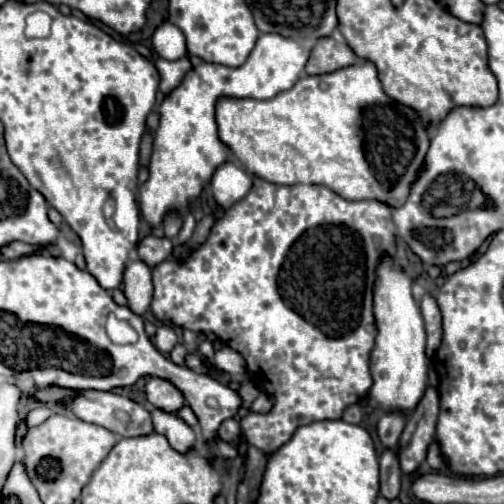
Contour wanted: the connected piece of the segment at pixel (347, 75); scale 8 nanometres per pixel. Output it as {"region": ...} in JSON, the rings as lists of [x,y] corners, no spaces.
{"region":[[[372,62],[352,64],[320,76],[302,76],[290,90],[270,100],[220,98],[216,118],[220,140],[230,148],[234,160],[254,176],[284,186],[320,184],[346,200],[370,198],[390,208],[402,206],[410,196],[410,186],[424,170],[426,150],[430,146],[430,128],[416,110],[396,104],[396,100],[382,90],[378,70]]]}

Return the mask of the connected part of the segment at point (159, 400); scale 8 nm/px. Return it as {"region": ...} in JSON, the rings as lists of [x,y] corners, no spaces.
{"region":[[[150,378],[146,382],[146,400],[154,408],[166,410],[166,412],[178,412],[184,406],[184,398],[180,390],[162,378]]]}

